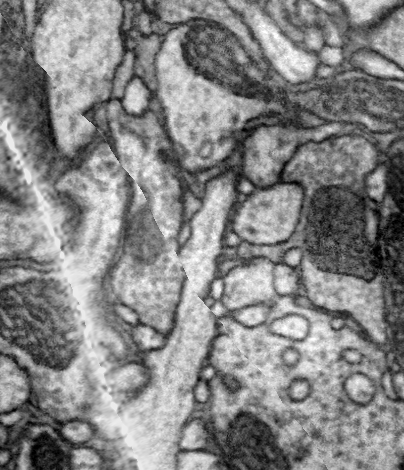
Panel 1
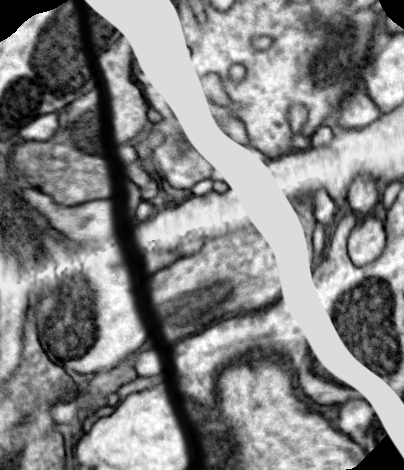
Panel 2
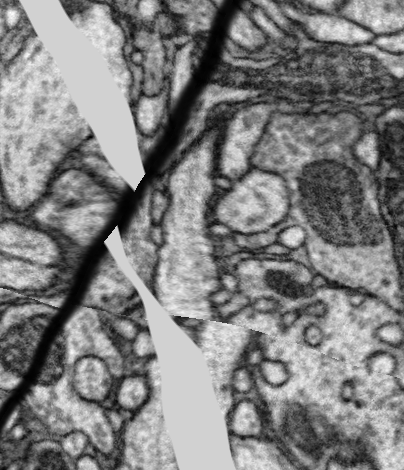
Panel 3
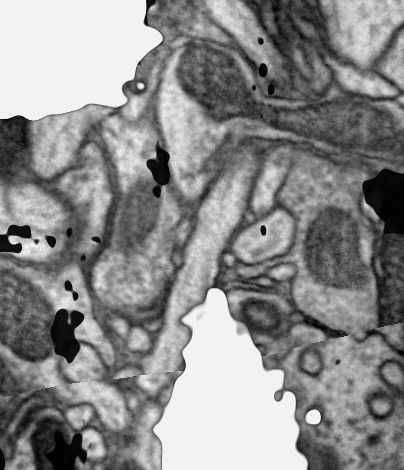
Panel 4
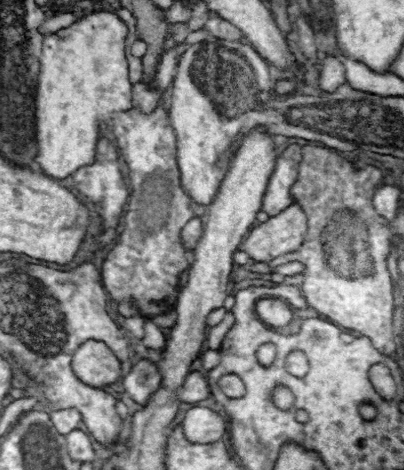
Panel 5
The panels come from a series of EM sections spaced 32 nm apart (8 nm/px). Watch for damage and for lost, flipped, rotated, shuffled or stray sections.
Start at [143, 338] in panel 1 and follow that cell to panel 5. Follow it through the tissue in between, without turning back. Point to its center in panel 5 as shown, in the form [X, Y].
[154, 339]

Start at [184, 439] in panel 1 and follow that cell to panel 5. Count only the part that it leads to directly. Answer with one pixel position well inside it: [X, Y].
[201, 424]

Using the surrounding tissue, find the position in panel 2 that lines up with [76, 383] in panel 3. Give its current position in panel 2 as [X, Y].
[375, 255]

